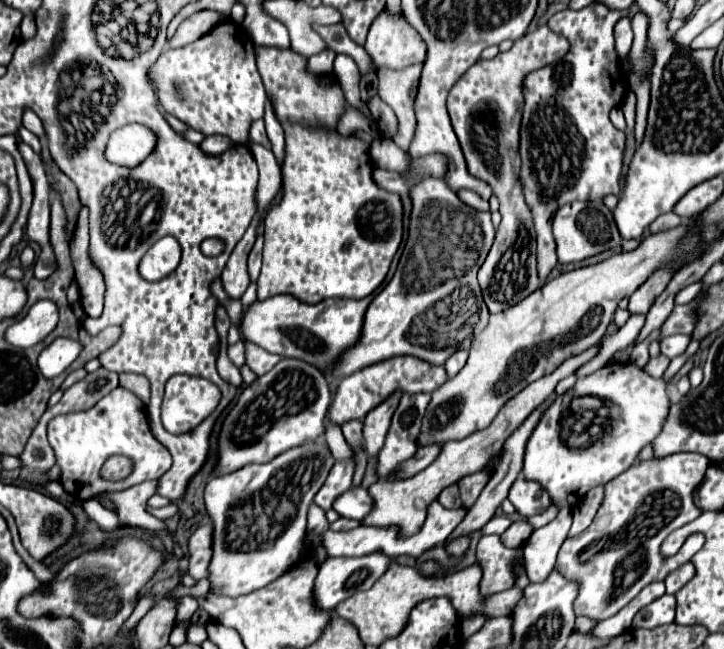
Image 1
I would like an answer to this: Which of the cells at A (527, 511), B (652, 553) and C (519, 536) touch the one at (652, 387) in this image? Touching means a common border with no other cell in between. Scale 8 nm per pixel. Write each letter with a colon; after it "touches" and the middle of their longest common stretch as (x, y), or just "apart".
A: touches (540, 485)
B: touches (620, 474)
C: touches (528, 538)

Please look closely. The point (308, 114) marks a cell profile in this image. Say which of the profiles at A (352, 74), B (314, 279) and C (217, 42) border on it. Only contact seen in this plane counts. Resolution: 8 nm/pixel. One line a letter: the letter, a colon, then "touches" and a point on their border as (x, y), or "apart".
A: touches (342, 91)
B: touches (308, 124)
C: touches (259, 72)

